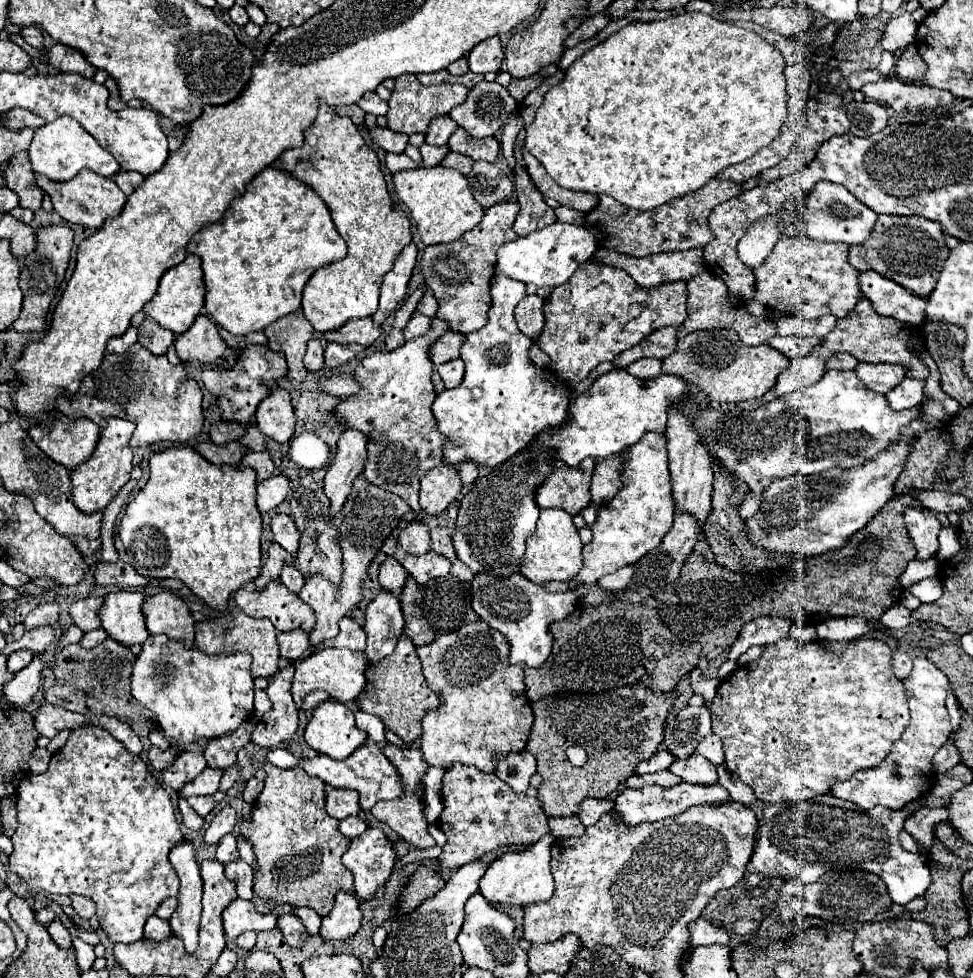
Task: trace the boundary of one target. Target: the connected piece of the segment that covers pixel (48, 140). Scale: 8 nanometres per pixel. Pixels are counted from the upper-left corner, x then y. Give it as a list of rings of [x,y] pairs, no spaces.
[[[60,116],[56,122],[48,122],[42,128],[34,130],[34,140],[30,144],[28,150],[30,156],[30,164],[32,170],[38,174],[44,174],[52,180],[64,182],[64,180],[72,180],[80,170],[90,168],[100,176],[114,176],[120,166],[116,164],[114,156],[110,152],[106,152],[96,140],[94,136],[90,136],[78,120],[74,120],[72,116]]]

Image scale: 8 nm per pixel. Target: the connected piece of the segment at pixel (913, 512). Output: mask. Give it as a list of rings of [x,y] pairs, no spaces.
[[[908,508],[904,512],[904,524],[908,528],[908,536],[912,538],[918,558],[932,558],[938,550],[938,532],[942,528],[936,514],[928,508]]]

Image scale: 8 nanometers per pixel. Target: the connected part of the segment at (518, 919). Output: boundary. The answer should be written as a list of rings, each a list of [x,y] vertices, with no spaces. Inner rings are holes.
[[[496,906],[496,908],[498,908],[498,910],[504,910],[504,912],[516,922],[516,932],[514,932],[514,934],[516,934],[516,938],[520,940],[522,934],[524,934],[524,932],[522,932],[522,916],[524,916],[524,910],[522,910],[520,906]]]

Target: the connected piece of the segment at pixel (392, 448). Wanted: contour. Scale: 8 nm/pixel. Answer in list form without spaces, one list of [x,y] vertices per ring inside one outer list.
[[[432,318],[432,326],[424,336],[418,336],[392,352],[374,352],[366,356],[354,370],[362,390],[334,408],[348,428],[358,428],[370,434],[364,478],[388,492],[398,494],[414,512],[420,510],[420,478],[430,468],[442,464],[442,446],[446,442],[446,438],[436,430],[436,420],[430,408],[436,392],[432,384],[434,364],[428,356],[428,348],[446,330],[450,330],[448,322]]]

